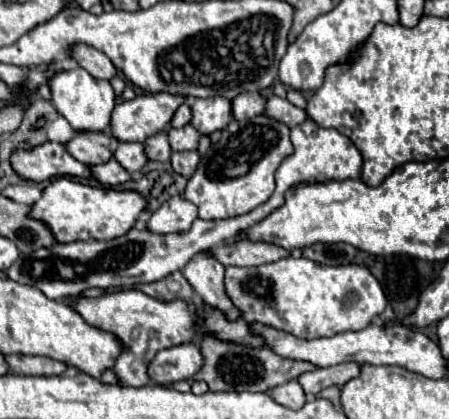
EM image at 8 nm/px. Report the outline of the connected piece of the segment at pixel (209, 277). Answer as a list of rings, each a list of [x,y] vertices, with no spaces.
[[[201,252],[193,256],[193,262],[189,262],[183,268],[185,278],[193,286],[193,290],[203,298],[203,302],[213,308],[221,310],[227,320],[237,320],[243,316],[231,302],[231,298],[225,292],[225,268],[221,262],[217,262],[211,254]]]

